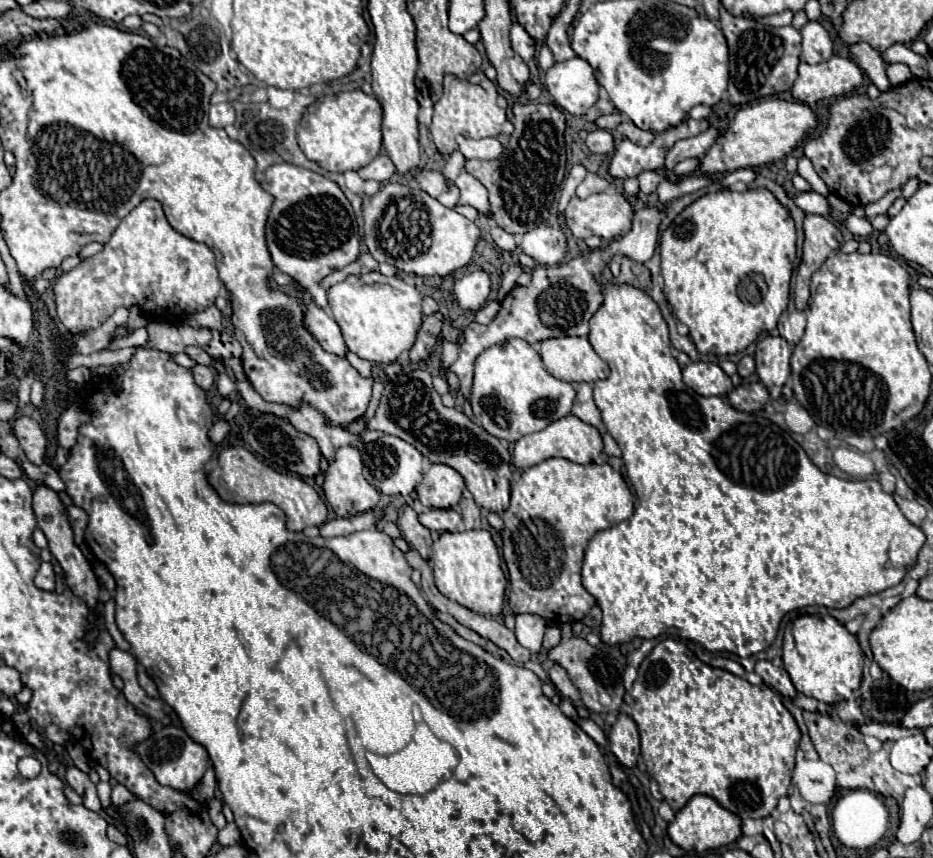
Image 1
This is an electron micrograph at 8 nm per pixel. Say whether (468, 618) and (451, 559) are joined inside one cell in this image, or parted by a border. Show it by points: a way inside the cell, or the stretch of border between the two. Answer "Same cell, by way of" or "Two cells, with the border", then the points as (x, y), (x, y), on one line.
Two cells, with the border (430, 560), (435, 585), (447, 599), (456, 601), (459, 605), (463, 605), (463, 607), (467, 607), (467, 609), (479, 615), (494, 619), (499, 618)

